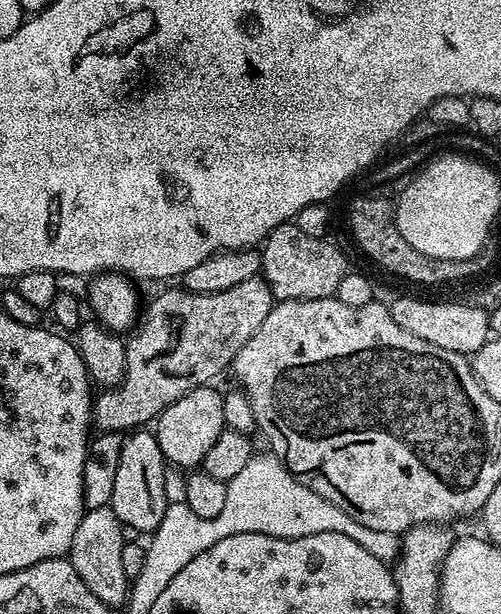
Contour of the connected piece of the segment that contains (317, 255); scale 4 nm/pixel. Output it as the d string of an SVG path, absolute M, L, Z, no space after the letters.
M295 221L283 222L264 239L260 250L260 268L276 302L331 298L338 284L342 284L342 276L350 270L343 252L332 240L306 236Z

